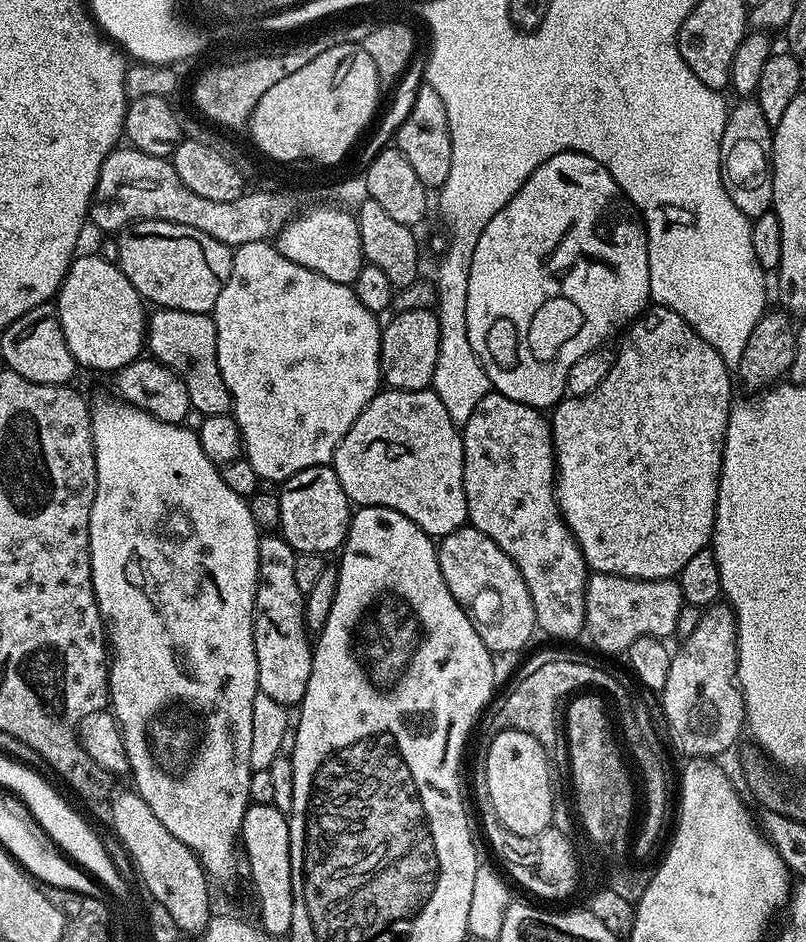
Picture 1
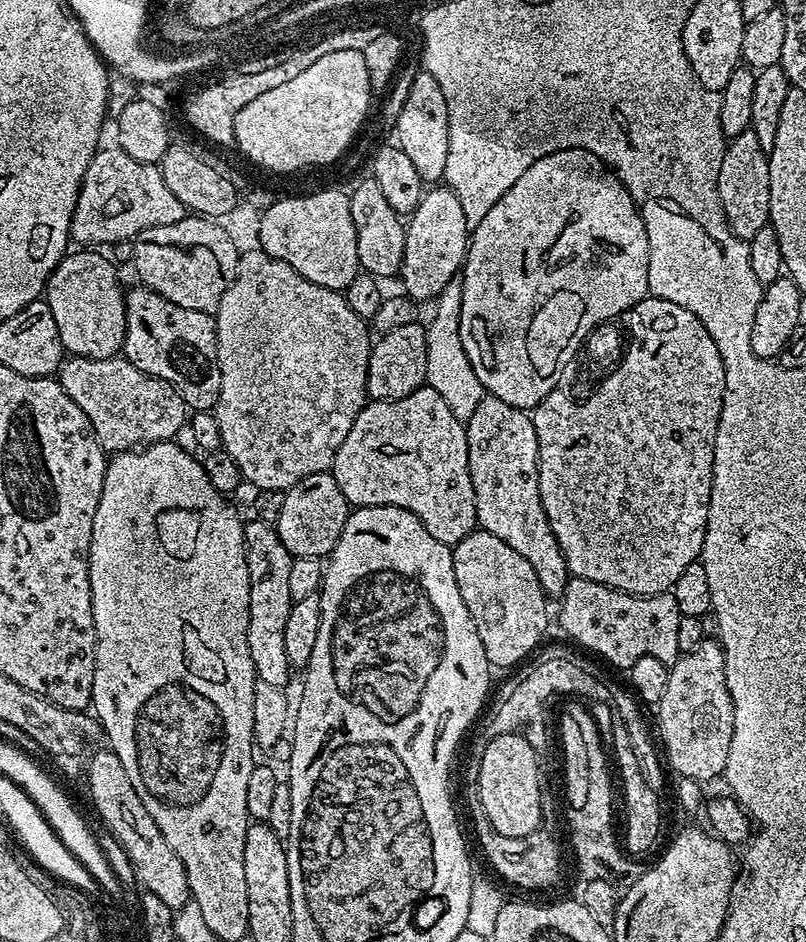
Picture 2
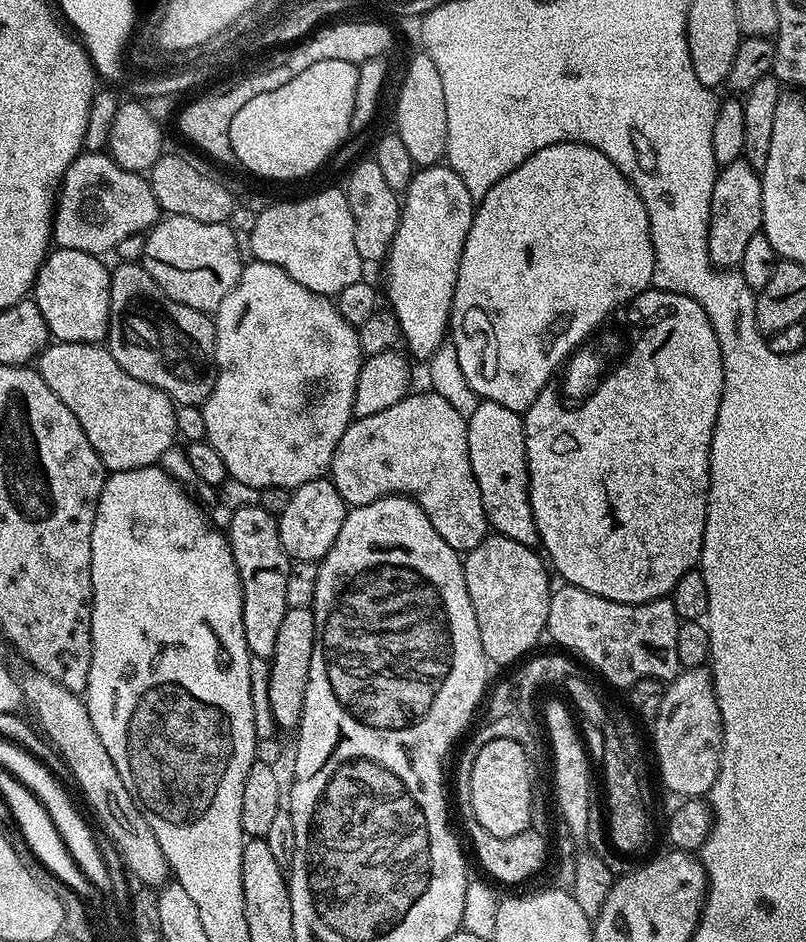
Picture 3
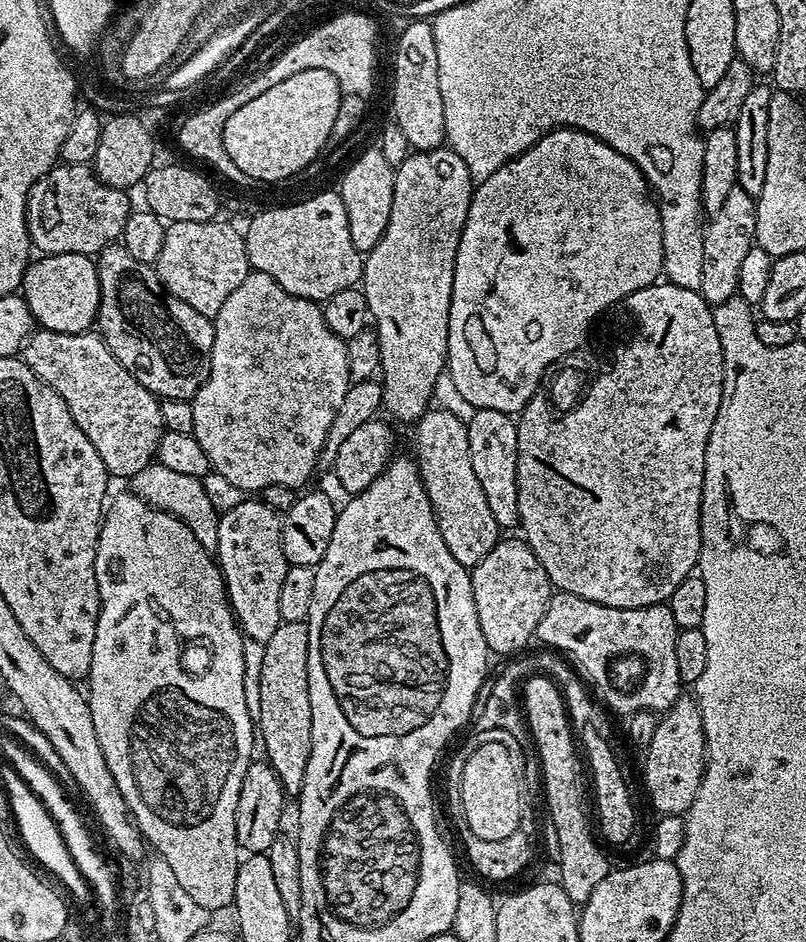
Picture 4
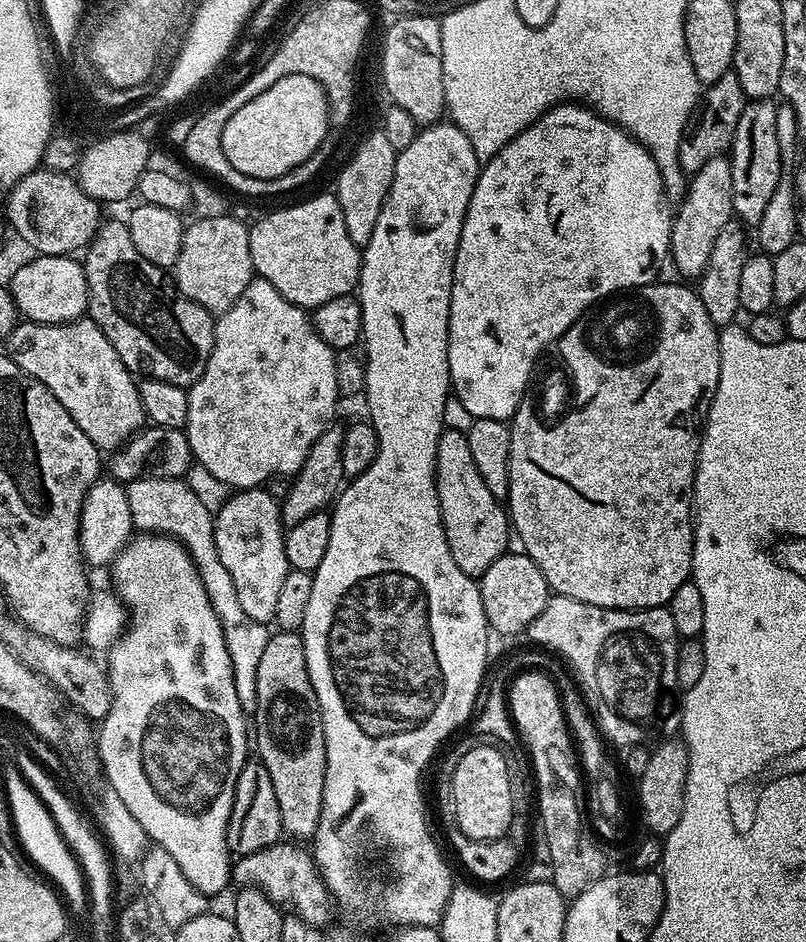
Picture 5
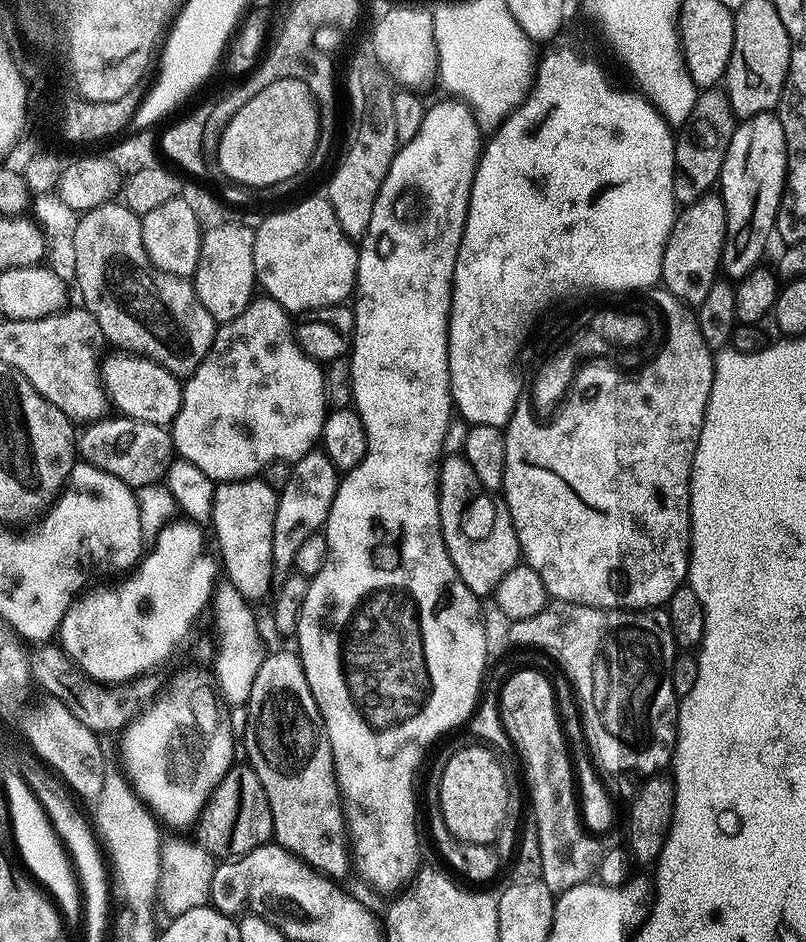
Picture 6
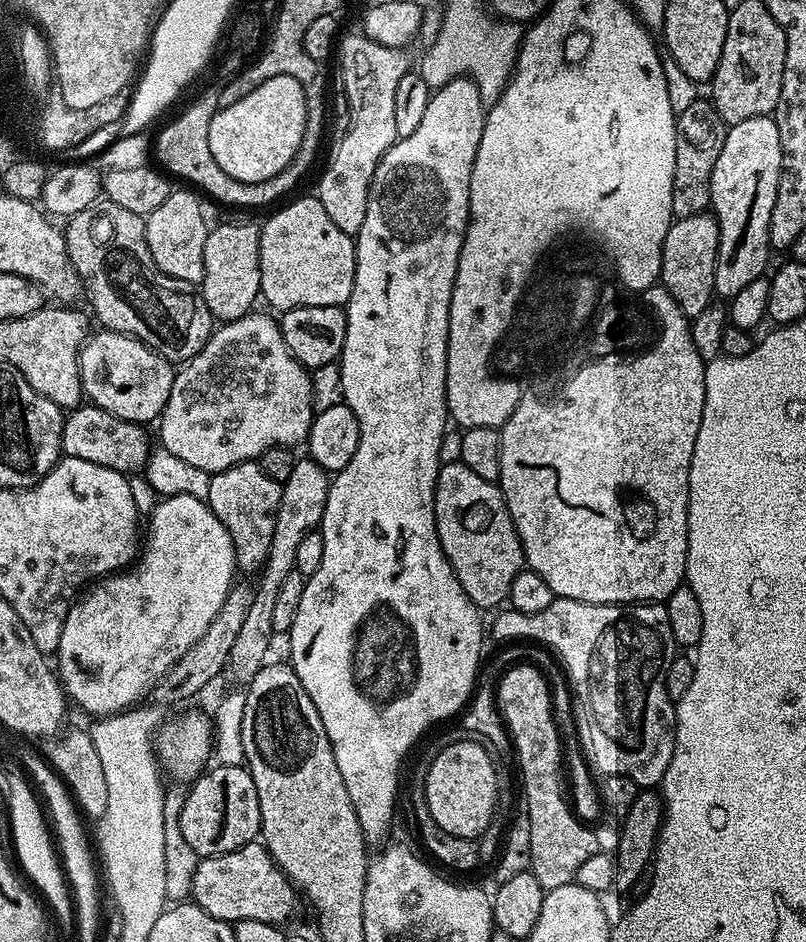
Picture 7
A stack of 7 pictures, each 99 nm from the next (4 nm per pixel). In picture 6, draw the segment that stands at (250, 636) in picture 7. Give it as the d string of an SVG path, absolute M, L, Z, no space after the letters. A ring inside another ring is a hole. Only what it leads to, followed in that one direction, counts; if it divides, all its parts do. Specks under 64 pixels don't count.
M323 450L307 452L291 467L290 480L285 488L278 492L276 517L274 518L272 563L275 575L280 578L293 571L298 546L302 546L302 542L306 542L306 538L310 538L323 529L341 478L341 473L334 466L334 462L330 462L330 458Z

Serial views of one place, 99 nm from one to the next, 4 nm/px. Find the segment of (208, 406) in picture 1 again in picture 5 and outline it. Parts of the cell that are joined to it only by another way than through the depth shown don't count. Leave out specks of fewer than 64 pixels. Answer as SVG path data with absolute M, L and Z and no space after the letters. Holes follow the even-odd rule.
M105 219L96 231L96 237L88 243L82 256L86 282L88 283L87 315L106 334L110 346L118 350L118 358L129 372L140 378L170 382L170 386L178 386L185 390L192 387L206 370L206 362L214 350L214 334L216 321L213 313L208 312L198 302L184 300L176 304L178 293L175 287L164 281L165 269L154 266L138 254L134 242L130 239L130 230L123 219Z

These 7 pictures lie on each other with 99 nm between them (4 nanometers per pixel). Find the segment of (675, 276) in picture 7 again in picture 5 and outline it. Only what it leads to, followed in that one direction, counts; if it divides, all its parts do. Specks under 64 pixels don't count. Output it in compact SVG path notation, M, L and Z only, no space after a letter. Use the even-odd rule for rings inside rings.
M727 155L718 158L710 158L702 170L691 173L683 193L680 208L675 209L672 221L672 246L670 249L670 264L673 264L681 272L683 279L688 282L695 281L706 270L706 262L710 262L710 250L714 250L714 242L718 234L726 225L733 223L732 199L734 198L734 174L732 173L732 161Z

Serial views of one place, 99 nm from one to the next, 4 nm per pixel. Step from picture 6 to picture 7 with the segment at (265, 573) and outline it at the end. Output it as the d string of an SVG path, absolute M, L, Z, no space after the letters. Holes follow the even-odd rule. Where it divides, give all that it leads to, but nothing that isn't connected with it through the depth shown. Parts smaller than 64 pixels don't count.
M259 463L234 464L224 472L217 472L210 479L206 503L222 526L230 534L236 547L237 569L248 572L263 569L264 561L272 548L272 535L276 529L276 508L280 505L282 484L270 478Z

